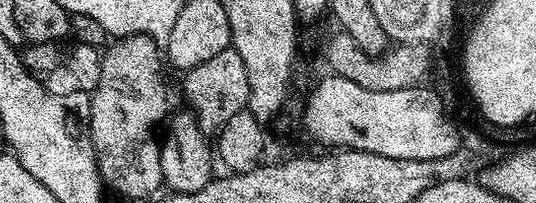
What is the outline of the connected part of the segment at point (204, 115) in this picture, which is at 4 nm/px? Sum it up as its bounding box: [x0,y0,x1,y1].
[184,48,250,135]

